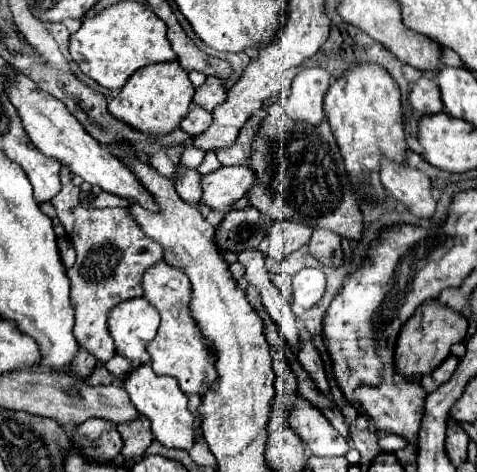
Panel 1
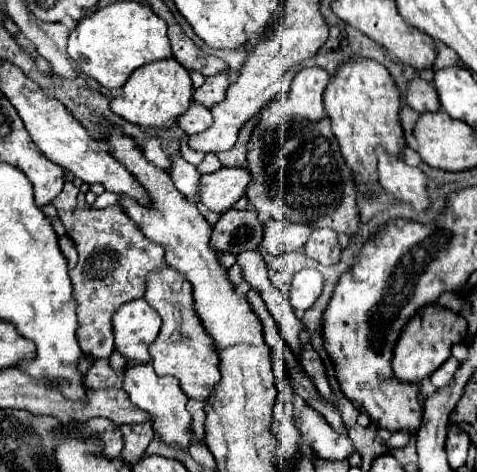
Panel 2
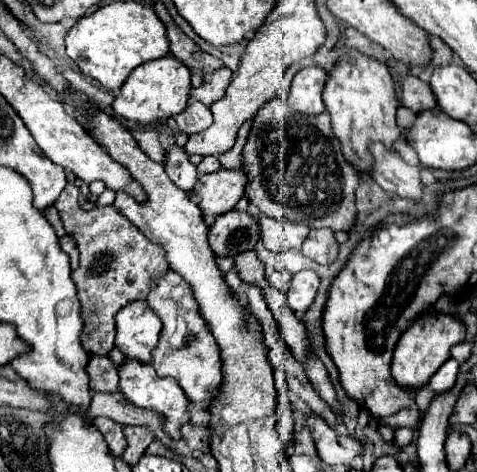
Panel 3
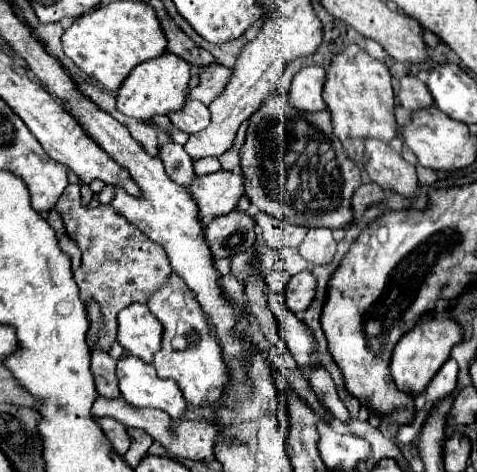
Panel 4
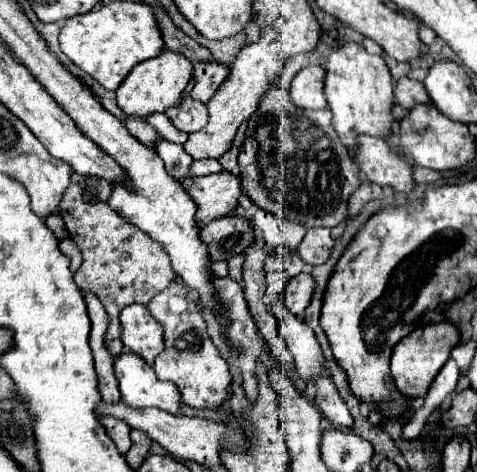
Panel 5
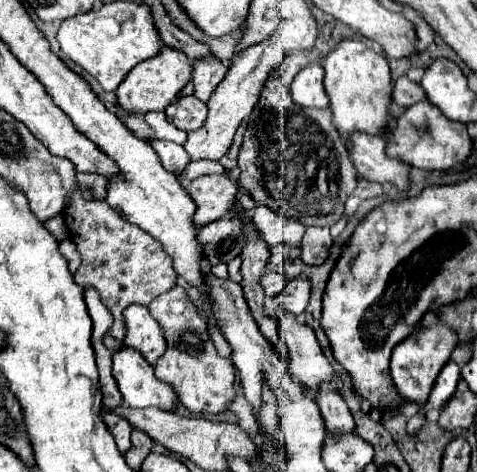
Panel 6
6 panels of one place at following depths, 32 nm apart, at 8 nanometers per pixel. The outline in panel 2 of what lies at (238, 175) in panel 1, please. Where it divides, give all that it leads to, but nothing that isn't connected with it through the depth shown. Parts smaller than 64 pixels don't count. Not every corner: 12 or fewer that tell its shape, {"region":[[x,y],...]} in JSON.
{"region":[[220,168],[200,178],[210,212],[230,210],[252,176],[246,168]]}

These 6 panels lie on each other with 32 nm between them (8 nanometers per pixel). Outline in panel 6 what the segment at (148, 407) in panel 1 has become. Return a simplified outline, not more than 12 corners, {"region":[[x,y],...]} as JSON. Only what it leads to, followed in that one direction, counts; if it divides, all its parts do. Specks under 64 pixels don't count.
{"region":[[132,348],[112,356],[112,372],[130,408],[174,410],[172,384]]}

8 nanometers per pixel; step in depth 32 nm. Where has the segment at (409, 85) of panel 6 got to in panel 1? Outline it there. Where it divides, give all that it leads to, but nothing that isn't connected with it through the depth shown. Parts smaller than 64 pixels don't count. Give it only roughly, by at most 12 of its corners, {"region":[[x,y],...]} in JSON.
{"region":[[422,76],[408,102],[420,114],[444,110],[436,80]]}

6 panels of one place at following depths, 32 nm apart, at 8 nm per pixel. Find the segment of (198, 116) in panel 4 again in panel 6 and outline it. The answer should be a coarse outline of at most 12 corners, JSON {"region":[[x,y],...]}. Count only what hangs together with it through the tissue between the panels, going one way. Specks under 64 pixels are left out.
{"region":[[194,96],[166,108],[176,128],[194,132],[204,126],[208,108]]}

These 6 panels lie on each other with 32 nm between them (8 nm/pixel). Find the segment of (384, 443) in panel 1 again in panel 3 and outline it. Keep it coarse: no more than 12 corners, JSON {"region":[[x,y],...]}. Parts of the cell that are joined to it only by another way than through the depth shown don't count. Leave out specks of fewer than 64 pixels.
{"region":[[416,428],[394,432],[392,444],[404,448],[412,442]]}

